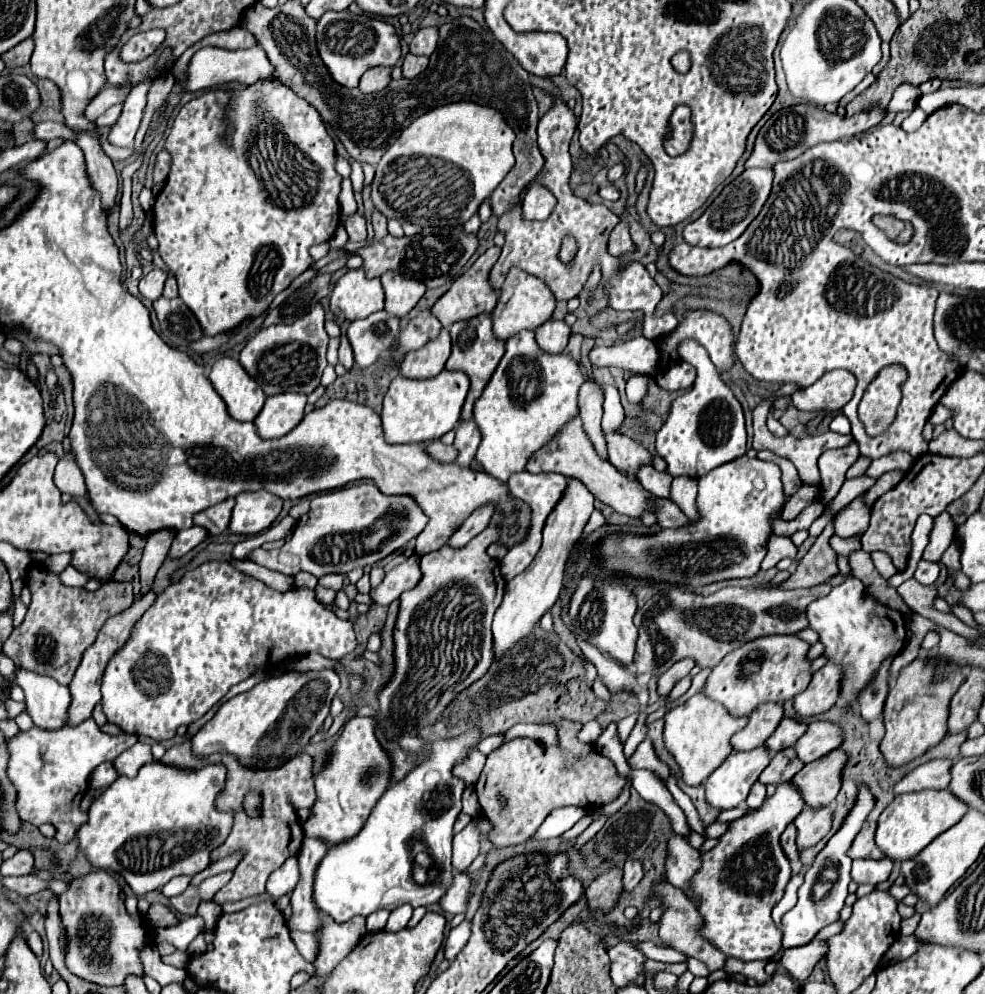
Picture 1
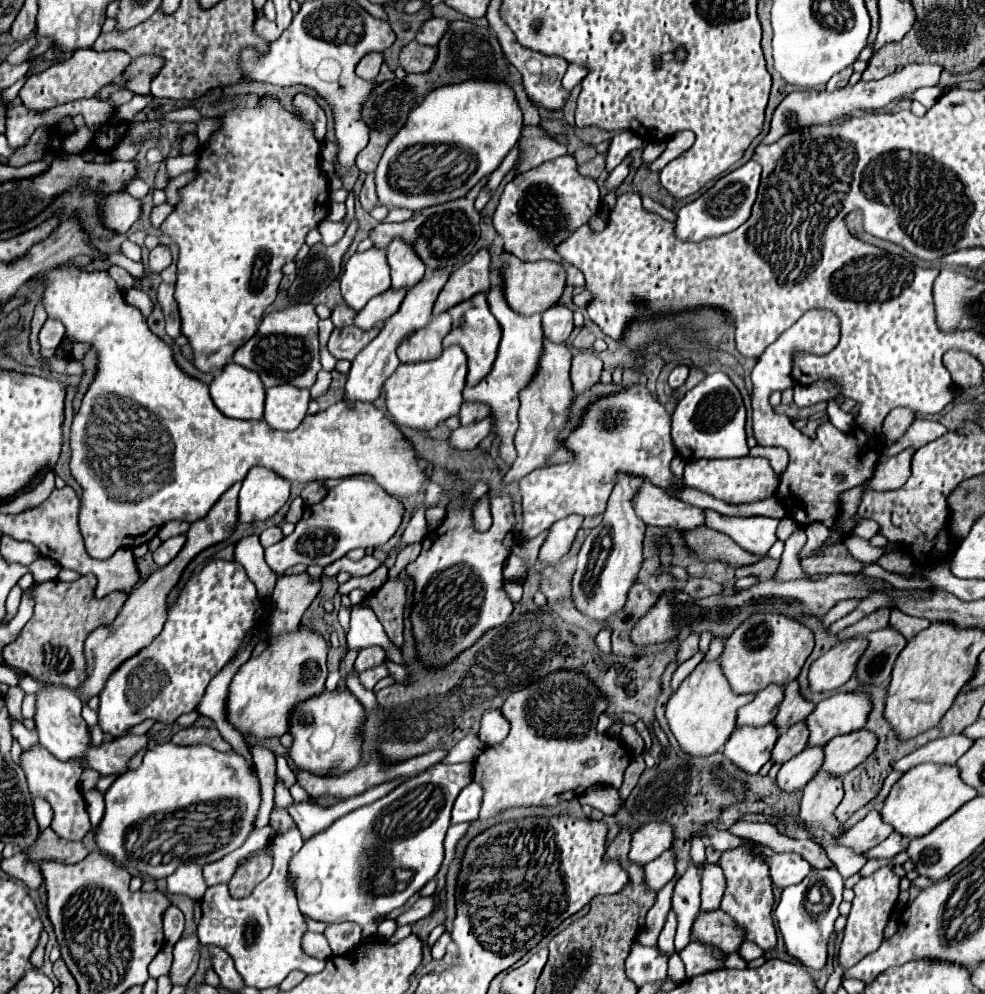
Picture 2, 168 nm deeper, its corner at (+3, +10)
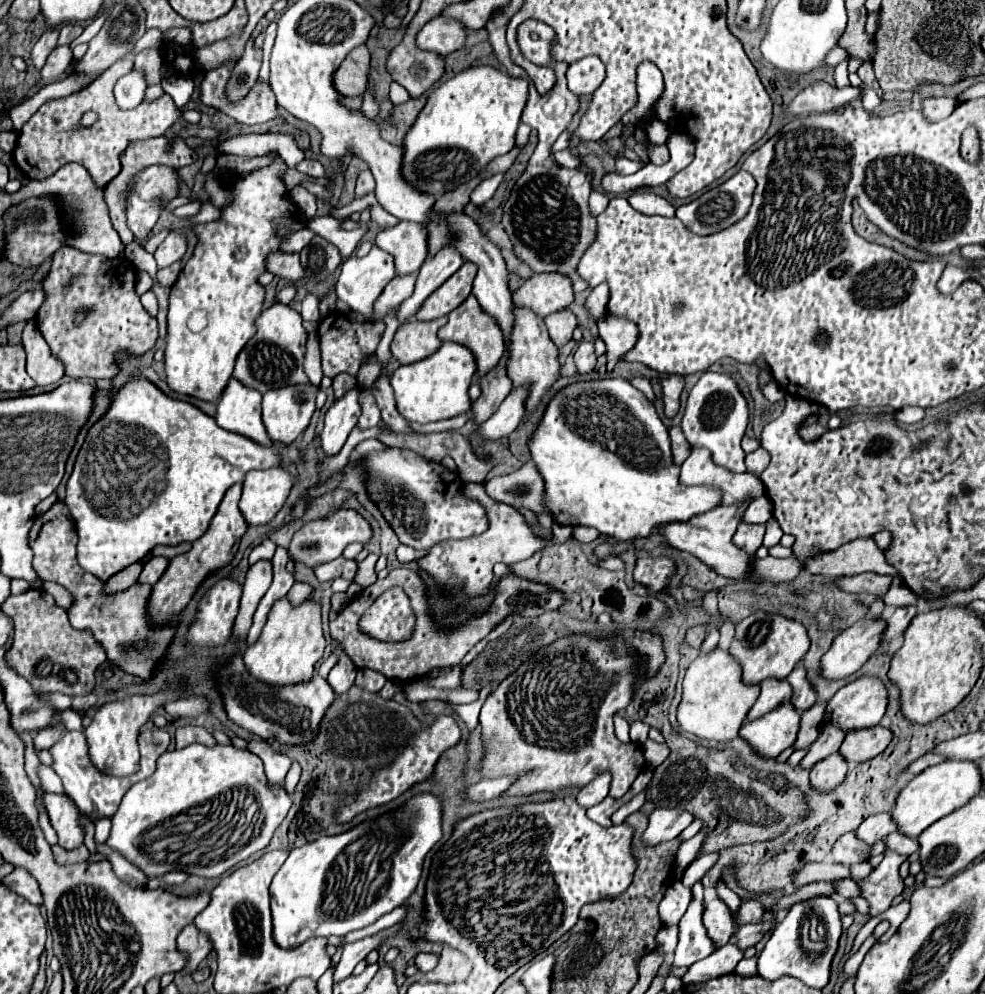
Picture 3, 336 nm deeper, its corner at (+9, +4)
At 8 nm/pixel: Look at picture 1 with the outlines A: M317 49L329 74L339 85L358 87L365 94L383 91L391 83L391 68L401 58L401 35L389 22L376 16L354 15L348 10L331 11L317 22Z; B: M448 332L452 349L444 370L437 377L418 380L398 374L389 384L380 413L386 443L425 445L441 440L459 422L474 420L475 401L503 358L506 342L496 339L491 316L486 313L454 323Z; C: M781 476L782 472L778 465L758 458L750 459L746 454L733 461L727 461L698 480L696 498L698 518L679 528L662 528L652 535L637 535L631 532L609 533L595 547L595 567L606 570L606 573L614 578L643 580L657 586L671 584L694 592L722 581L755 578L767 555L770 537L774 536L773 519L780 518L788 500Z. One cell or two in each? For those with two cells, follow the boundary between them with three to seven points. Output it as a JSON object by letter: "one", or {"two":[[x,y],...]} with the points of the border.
{"A":{"two":[[390,68],[382,65],[372,66],[360,77],[358,86]]},"B":{"two":[[444,370],[458,369],[469,381],[464,403],[460,408],[460,421]]},"C":"one"}

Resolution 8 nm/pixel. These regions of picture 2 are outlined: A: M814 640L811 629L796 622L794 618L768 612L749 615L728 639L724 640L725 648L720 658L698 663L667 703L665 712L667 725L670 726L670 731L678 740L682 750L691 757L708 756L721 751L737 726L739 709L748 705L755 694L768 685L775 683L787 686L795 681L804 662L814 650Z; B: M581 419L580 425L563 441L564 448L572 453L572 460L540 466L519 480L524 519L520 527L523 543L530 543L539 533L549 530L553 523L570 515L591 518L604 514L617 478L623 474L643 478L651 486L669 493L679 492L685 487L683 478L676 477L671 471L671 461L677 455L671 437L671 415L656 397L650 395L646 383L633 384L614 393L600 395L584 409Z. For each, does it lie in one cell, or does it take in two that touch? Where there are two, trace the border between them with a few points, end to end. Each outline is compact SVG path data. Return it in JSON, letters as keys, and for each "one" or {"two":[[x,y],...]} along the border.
{"A":{"two":[[716,660],[719,662],[727,683],[736,693],[751,692],[754,694]]},"B":"one"}

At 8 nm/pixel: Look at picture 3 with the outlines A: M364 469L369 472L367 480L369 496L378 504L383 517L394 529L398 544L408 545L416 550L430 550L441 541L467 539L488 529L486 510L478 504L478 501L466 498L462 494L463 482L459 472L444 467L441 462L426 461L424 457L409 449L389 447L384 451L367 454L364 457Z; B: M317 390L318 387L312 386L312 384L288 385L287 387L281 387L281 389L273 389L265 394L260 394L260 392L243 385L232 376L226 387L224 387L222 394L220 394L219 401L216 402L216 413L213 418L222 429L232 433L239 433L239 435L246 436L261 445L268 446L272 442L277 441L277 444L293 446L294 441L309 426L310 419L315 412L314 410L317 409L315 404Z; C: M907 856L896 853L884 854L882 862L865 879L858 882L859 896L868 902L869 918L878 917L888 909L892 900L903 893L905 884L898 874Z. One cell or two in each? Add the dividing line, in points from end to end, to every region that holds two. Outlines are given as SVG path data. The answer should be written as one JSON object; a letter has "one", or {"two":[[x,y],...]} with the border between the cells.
{"A":"one","B":{"two":[[263,394],[260,402],[260,418],[267,436],[273,441]]},"C":"one"}

